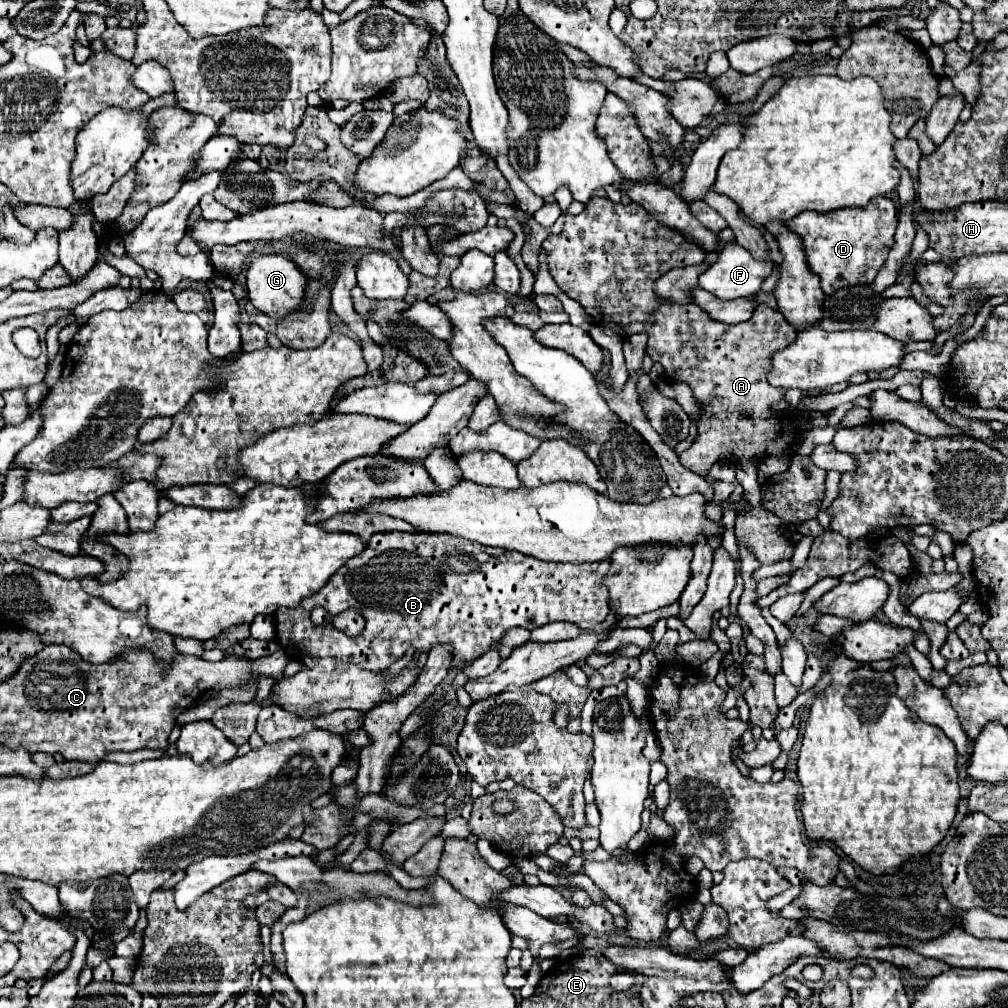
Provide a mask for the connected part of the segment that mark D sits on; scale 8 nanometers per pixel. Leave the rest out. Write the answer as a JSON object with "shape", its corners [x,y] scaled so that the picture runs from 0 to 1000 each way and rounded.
{"shape":[[[866,196],[858,206],[834,206],[820,212],[795,210],[779,224],[795,234],[799,258],[807,272],[814,276],[814,286],[822,294],[826,288],[850,282],[864,282],[874,264],[880,258],[884,244],[888,242],[890,226],[890,206],[884,196]]]}

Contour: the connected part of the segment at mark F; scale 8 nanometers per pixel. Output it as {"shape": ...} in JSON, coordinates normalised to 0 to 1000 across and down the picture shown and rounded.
{"shape":[[[723,240],[713,250],[711,260],[693,274],[693,284],[697,288],[717,296],[717,298],[729,298],[729,296],[751,292],[755,282],[757,282],[757,278],[763,274],[765,268],[767,268],[765,260],[753,260],[737,244],[733,244],[731,240]]]}

